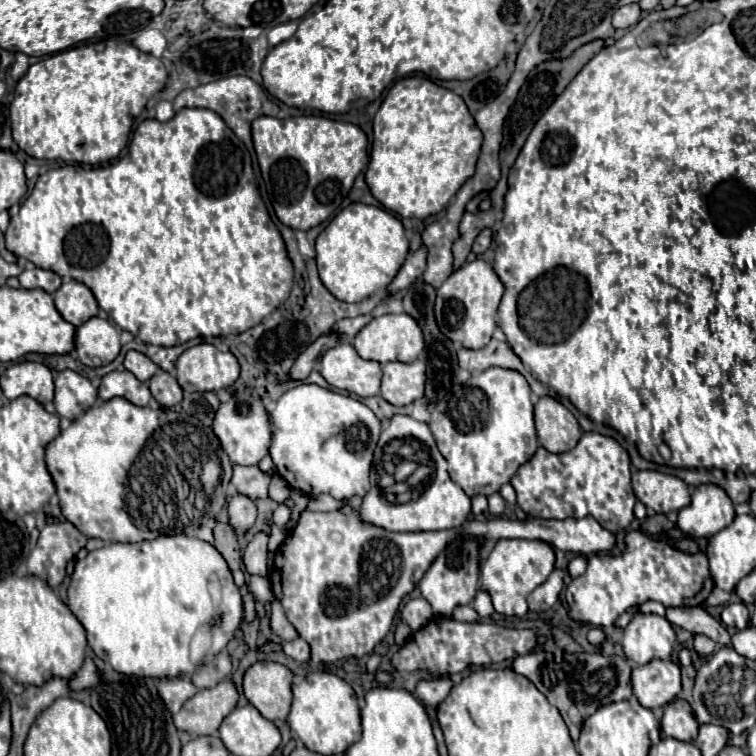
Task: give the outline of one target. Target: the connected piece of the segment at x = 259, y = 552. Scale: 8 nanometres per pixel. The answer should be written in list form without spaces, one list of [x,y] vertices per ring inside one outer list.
[[[258,532],[254,536],[254,540],[246,546],[244,550],[244,566],[246,566],[246,572],[248,574],[258,574],[258,576],[266,576],[266,542],[268,542],[268,536]]]

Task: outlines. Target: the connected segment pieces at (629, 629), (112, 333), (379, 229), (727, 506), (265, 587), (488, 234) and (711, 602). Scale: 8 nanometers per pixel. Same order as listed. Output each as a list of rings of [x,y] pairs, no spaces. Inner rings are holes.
[[[638,612],[624,628],[622,648],[634,664],[648,664],[652,658],[668,660],[674,642],[676,634],[664,616]]]
[[[94,316],[76,328],[74,350],[84,366],[106,366],[120,352],[120,330],[110,320]]]
[[[354,202],[348,208],[344,208],[340,214],[336,214],[316,238],[316,264],[320,280],[342,302],[360,302],[370,294],[384,290],[398,274],[406,256],[408,256],[408,238],[404,236],[402,222],[394,214],[362,202]]]
[[[700,484],[692,502],[678,512],[676,526],[684,536],[710,538],[734,520],[734,504],[716,484]]]
[[[250,576],[246,588],[248,588],[248,592],[254,596],[254,602],[272,602],[272,600],[274,600],[272,586],[270,586],[270,580],[268,580],[268,578]]]
[[[486,228],[486,230],[482,230],[482,232],[478,234],[478,238],[474,240],[472,252],[474,252],[474,254],[482,254],[484,250],[488,250],[490,242],[492,242],[492,230],[490,230],[490,228]]]
[[[714,588],[714,590],[710,592],[710,598],[706,600],[706,604],[708,604],[708,606],[724,606],[724,604],[728,602],[728,598],[730,598],[728,592],[724,592],[724,590],[720,590],[720,588]]]

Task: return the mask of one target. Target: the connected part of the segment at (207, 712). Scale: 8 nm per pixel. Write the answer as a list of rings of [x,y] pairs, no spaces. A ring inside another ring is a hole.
[[[222,680],[214,688],[198,690],[178,714],[174,724],[178,730],[186,730],[194,736],[216,734],[222,720],[234,710],[238,702],[238,690],[232,680]]]

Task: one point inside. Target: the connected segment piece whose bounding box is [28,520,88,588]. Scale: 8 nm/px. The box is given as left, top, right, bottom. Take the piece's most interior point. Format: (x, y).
(59, 542)

